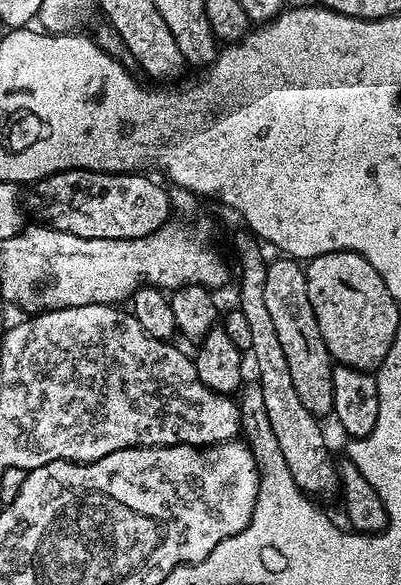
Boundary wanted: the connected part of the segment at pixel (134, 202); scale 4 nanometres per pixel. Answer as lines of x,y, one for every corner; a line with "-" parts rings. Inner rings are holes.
69,169
58,171
40,179
30,188
31,196
26,196
28,212
40,215
46,226
56,231
68,231
86,239
136,239
145,237
161,229
172,218
173,195
159,183
154,183
147,173
124,173
122,171
90,171
89,169

